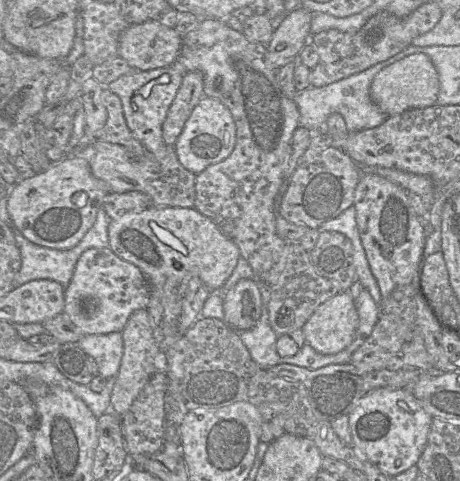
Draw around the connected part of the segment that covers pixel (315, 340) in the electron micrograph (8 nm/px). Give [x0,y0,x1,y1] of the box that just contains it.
[301,291,358,355]

